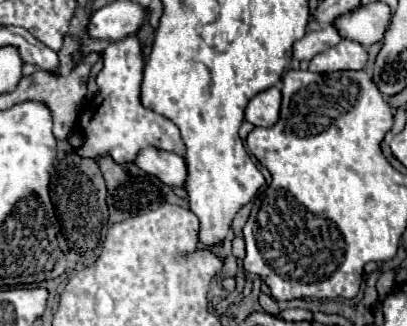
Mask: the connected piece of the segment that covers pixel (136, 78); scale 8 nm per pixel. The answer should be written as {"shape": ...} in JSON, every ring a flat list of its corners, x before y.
{"shape":[[129,35,119,41,111,41,107,49,103,51,103,69,97,75,99,93,85,109,85,115,79,117,79,131,83,129,83,147,77,149,81,157,99,157,99,155,111,155,117,163,129,163,135,161,135,155,139,149,153,145,165,151,173,151,177,155,185,155,185,145,181,141,179,129,165,117,157,115,155,111,149,111,141,105,139,93,141,93,141,79,143,79,143,53,139,39,135,35]]}

